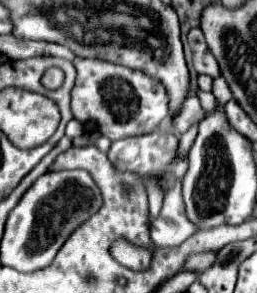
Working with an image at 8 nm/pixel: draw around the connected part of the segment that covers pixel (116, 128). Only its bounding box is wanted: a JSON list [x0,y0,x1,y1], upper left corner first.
[71,58,167,142]

